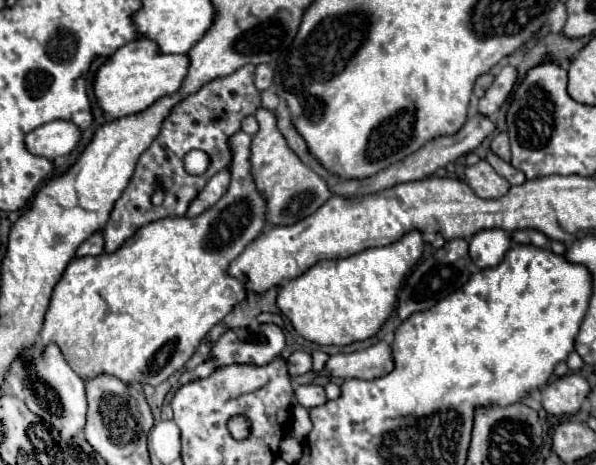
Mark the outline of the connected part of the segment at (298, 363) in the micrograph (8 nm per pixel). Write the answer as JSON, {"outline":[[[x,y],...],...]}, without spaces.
{"outline":[[[292,352],[288,356],[288,370],[290,370],[290,376],[302,376],[306,372],[310,372],[312,368],[312,358],[310,354],[306,352]]]}

